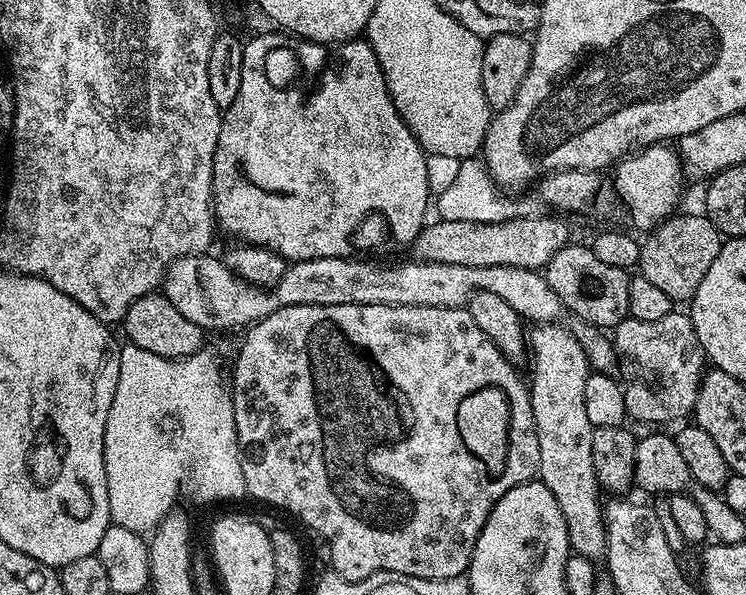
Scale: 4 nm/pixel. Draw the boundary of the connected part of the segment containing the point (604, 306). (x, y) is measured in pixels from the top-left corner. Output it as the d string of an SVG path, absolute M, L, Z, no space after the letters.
M587 243L565 244L554 258L550 258L547 268L542 274L548 279L550 290L558 294L561 305L568 308L577 317L577 321L593 324L601 330L615 329L623 320L629 319L630 276L628 272L618 270L618 266L603 263Z

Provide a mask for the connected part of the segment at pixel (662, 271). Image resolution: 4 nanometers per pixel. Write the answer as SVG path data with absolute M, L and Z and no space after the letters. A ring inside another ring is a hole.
M673 214L643 237L640 246L639 275L646 277L654 286L670 294L674 302L691 301L693 294L710 270L722 243L722 234L703 214L680 216Z

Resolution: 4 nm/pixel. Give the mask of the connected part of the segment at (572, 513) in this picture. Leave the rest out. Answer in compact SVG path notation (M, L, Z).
M553 322L550 324L537 323L536 328L527 333L526 344L530 349L530 360L532 356L532 380L530 379L530 391L532 394L532 409L534 410L534 426L536 427L536 433L538 434L538 454L540 455L540 470L538 473L538 479L540 479L546 487L550 490L550 494L554 494L554 498L558 501L558 506L562 506L562 516L566 518L566 530L568 531L568 537L570 538L570 546L572 552L578 556L584 556L588 560L593 562L600 562L605 559L606 556L606 530L607 524L604 522L604 510L602 507L602 489L598 478L596 477L596 471L594 470L594 458L592 457L592 427L590 426L590 418L586 418L586 378L590 371L590 365L586 354L582 350L582 346L578 342L575 331L569 330L568 332L564 328L559 328L559 323Z

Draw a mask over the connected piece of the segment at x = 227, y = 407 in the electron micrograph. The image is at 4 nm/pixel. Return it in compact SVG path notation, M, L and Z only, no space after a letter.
M125 343L121 347L118 386L114 390L114 402L110 402L104 435L104 465L112 523L141 534L151 533L177 507L176 499L183 484L196 492L200 500L236 500L245 495L230 388L225 373L224 376L220 373L215 354L208 351L171 360L133 344Z

